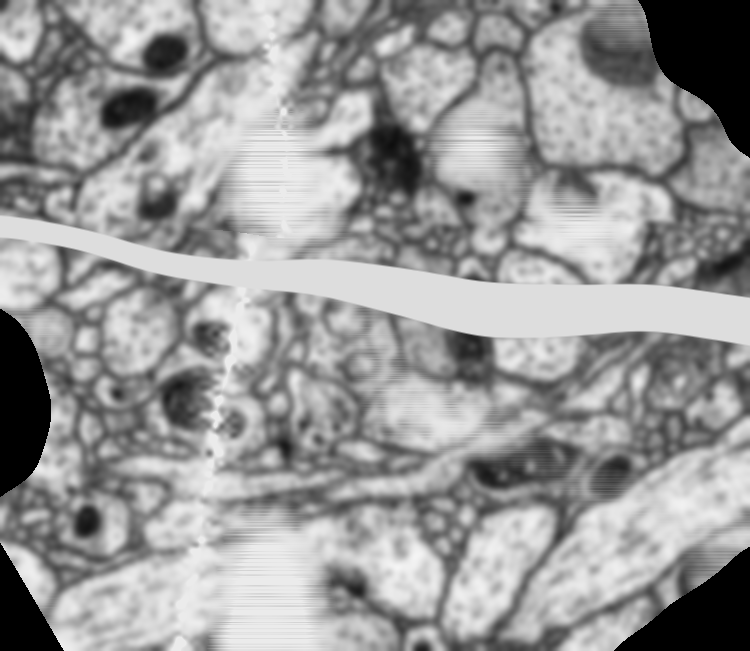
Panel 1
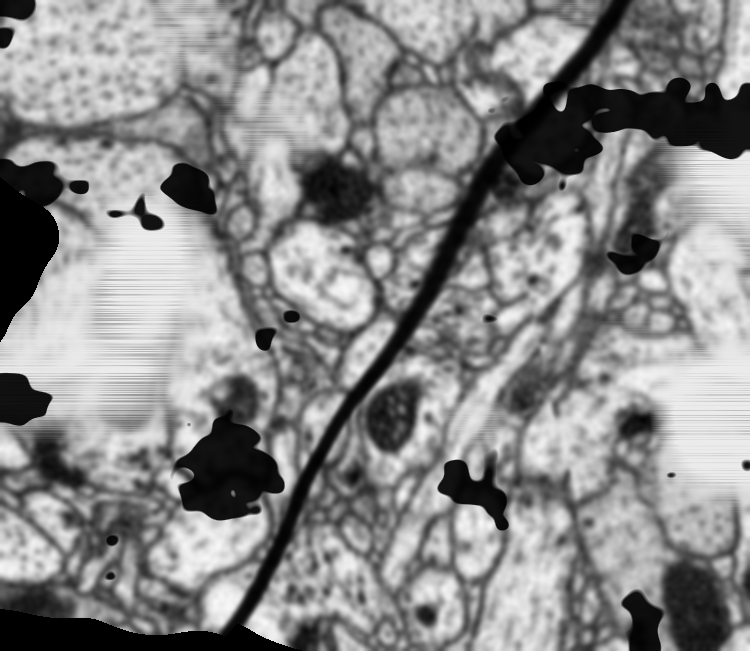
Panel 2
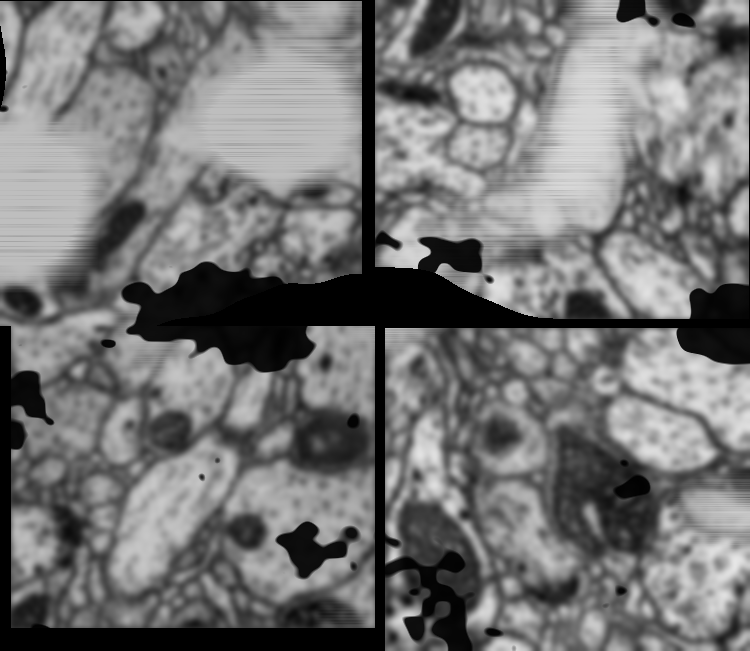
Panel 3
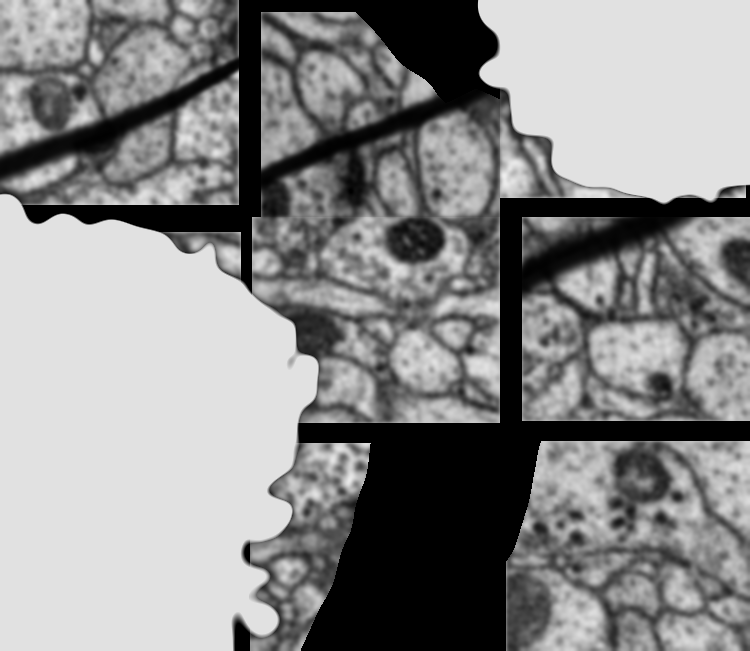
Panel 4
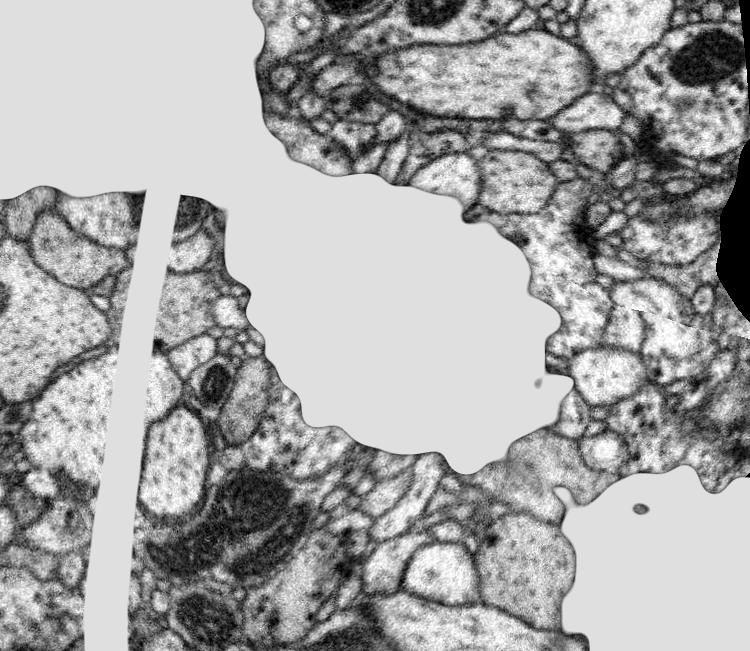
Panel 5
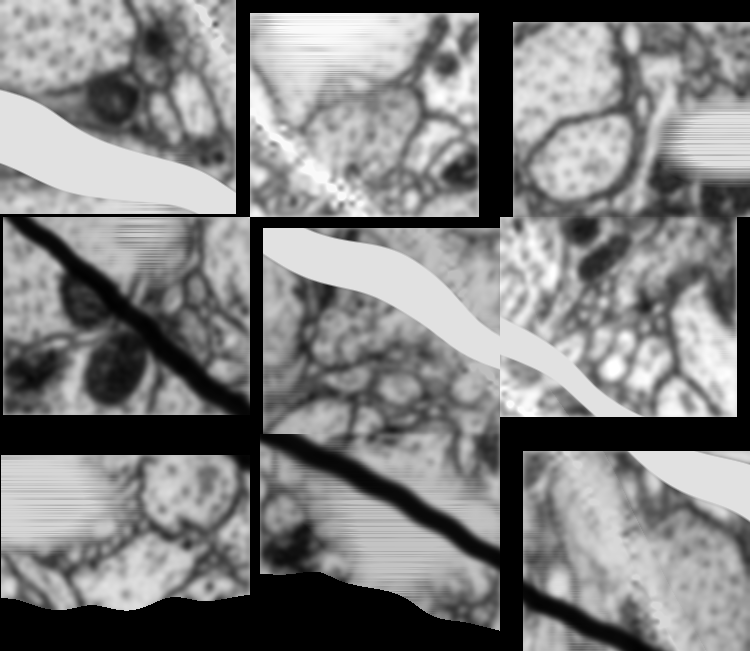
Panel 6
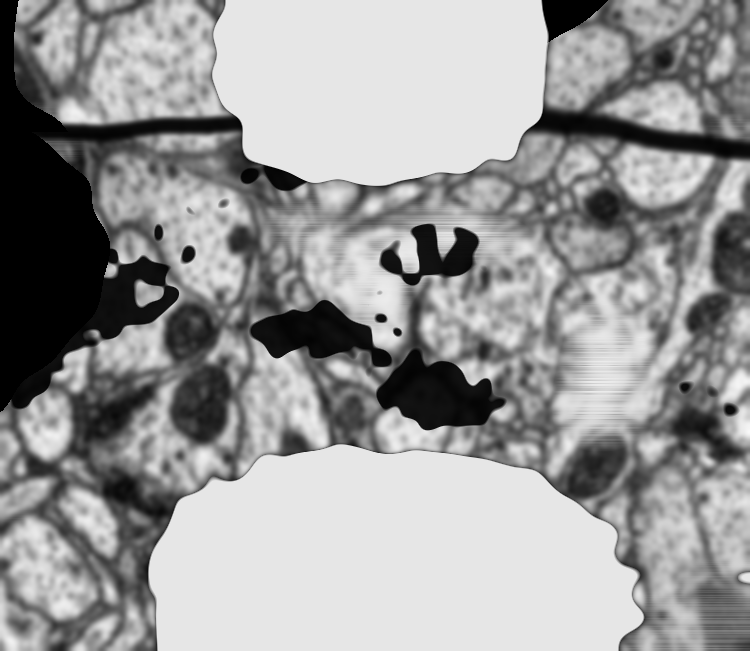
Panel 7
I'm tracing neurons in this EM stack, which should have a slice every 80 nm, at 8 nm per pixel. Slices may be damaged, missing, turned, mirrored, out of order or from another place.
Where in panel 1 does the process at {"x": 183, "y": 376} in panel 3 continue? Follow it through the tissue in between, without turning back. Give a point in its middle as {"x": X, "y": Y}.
{"x": 417, "y": 85}

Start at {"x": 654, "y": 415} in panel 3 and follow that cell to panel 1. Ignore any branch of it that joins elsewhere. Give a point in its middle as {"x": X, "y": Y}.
{"x": 539, "y": 345}

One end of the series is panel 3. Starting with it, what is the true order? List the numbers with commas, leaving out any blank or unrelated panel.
3, 5, 6, 7, 4, 2, 1

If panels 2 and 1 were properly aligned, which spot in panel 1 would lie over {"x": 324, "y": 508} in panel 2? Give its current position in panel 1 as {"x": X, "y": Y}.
{"x": 79, "y": 386}

